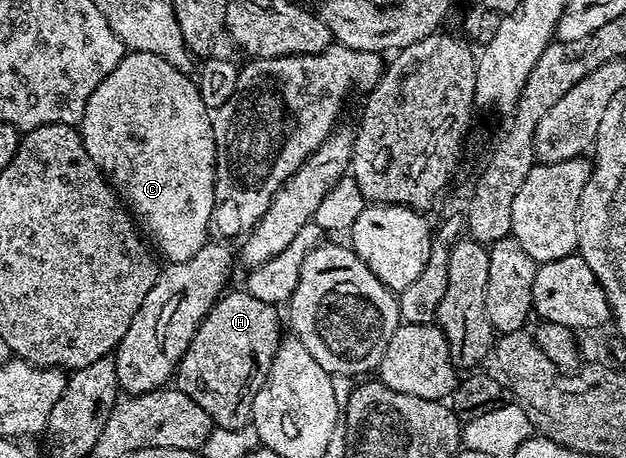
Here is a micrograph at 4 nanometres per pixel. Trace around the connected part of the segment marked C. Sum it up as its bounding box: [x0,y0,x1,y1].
[78,51,216,263]

